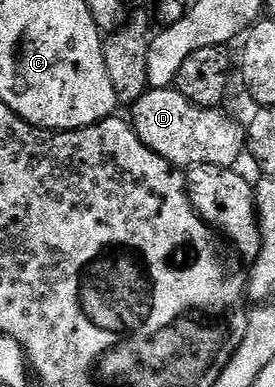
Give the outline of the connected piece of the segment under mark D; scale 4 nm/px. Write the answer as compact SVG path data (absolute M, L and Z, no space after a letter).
M177 87L150 88L132 106L132 123L140 142L179 170L200 166L234 168L247 151L246 129L222 112L221 107L205 108L180 94Z

